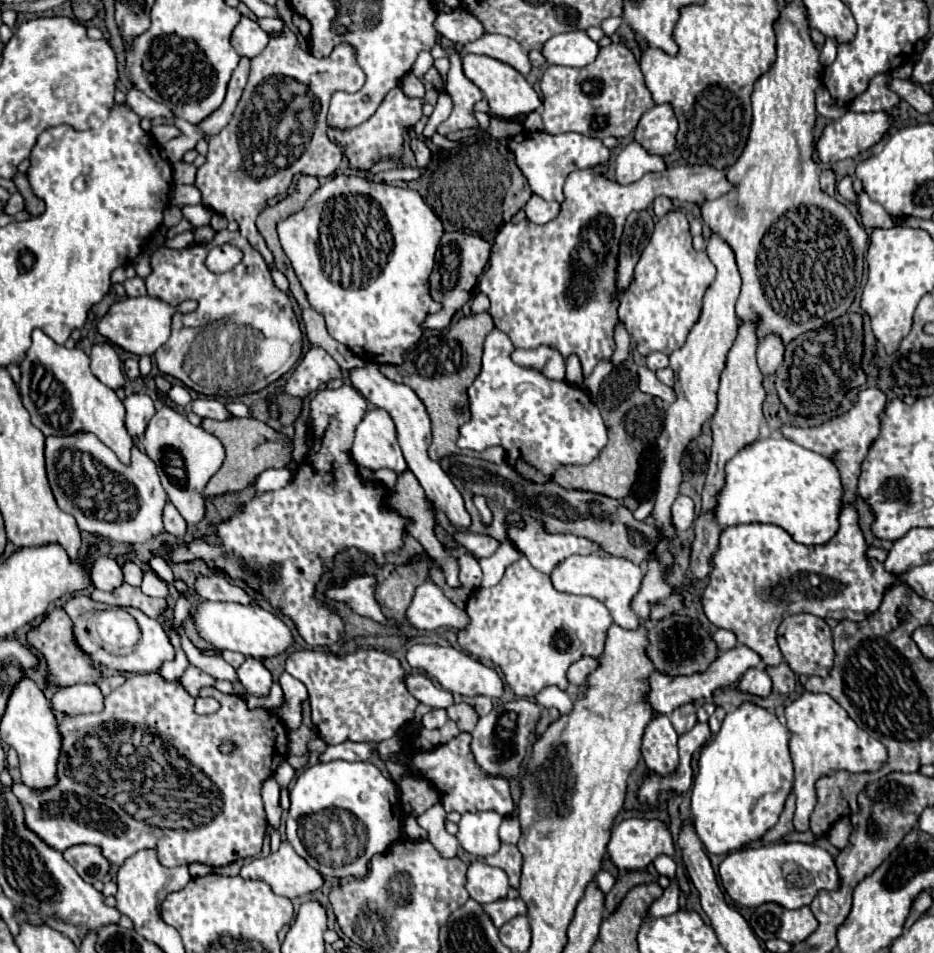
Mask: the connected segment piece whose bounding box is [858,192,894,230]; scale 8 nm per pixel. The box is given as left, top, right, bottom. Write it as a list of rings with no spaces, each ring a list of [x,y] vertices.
[[[862,192],[858,196],[858,204],[860,204],[862,224],[866,228],[874,230],[874,228],[892,228],[894,226],[894,220],[886,214],[886,210],[882,206],[878,206],[876,202],[872,202],[866,192]]]

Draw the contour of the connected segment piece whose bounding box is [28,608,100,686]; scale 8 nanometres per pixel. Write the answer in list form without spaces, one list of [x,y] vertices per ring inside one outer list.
[[[56,608],[46,622],[42,622],[38,628],[30,630],[28,640],[32,646],[36,646],[50,668],[50,676],[48,682],[50,684],[58,684],[58,686],[74,686],[74,684],[82,684],[82,682],[92,682],[98,684],[100,682],[100,672],[96,670],[96,664],[78,648],[78,644],[74,642],[72,636],[72,622],[66,616],[66,612],[62,608]]]

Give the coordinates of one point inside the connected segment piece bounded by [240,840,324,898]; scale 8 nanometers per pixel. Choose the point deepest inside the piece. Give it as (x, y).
(288, 875)

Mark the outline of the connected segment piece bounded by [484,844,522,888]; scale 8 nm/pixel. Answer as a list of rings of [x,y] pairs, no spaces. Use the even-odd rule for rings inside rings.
[[[502,844],[502,848],[492,854],[492,856],[486,856],[484,858],[486,864],[490,866],[498,866],[502,868],[508,878],[510,878],[510,886],[512,888],[518,888],[520,886],[520,868],[522,868],[522,854],[518,852],[518,848],[514,844]]]

